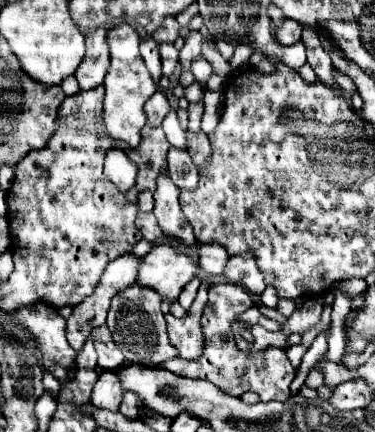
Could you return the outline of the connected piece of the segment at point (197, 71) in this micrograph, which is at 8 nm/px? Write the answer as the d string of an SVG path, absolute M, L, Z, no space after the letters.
M198 56L198 58L192 62L192 74L194 74L194 78L196 78L198 84L206 84L206 80L208 80L210 74L212 74L212 68L210 68L210 64L204 60L204 56Z

